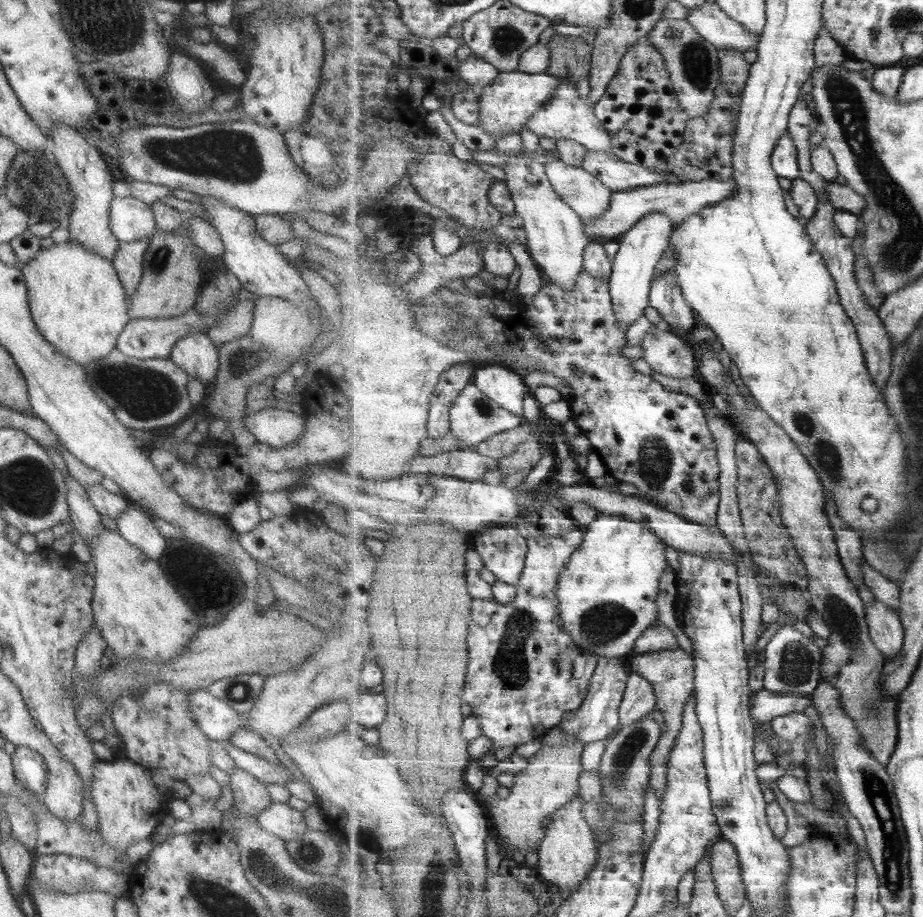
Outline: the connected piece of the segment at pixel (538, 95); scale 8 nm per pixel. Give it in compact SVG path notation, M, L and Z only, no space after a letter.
M519 70L509 73L499 73L499 76L489 85L479 91L481 122L479 126L485 133L491 135L496 141L513 133L519 134L525 123L531 120L551 93L558 87L559 77L550 74L527 74Z

